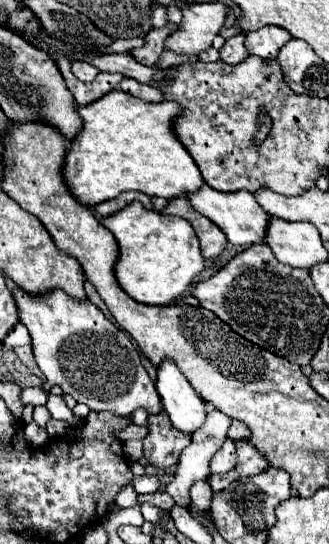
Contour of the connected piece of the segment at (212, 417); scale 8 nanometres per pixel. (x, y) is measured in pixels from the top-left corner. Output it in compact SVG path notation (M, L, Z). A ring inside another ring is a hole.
M210 410L208 416L206 416L206 422L200 426L200 430L196 430L192 434L192 442L190 446L186 446L182 450L182 456L180 456L180 462L178 462L178 468L174 472L174 478L172 482L166 486L166 492L176 500L178 506L184 506L188 508L190 502L188 502L188 492L190 492L190 486L196 482L196 480L208 480L210 478L210 460L212 456L222 448L224 440L228 438L228 428L230 428L232 420L228 416L224 416L220 410Z

